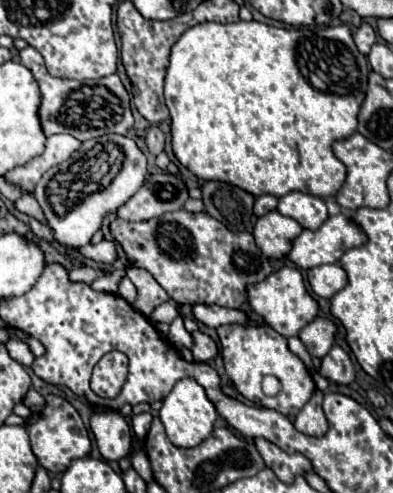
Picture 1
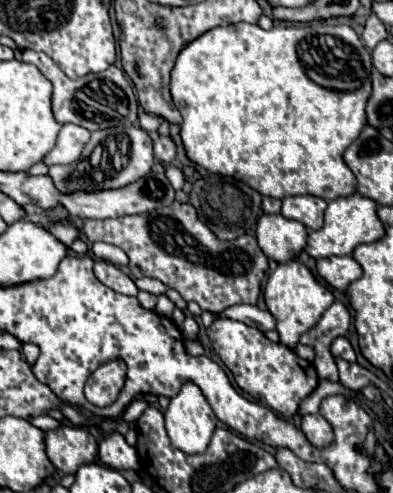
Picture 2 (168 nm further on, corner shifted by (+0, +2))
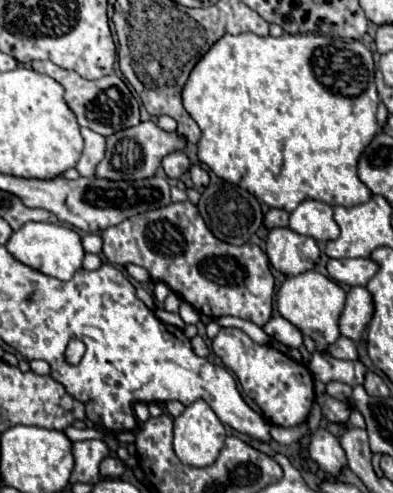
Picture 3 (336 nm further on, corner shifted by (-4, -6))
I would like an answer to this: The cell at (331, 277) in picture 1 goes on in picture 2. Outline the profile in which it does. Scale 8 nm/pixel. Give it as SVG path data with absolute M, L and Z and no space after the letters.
M330 256L316 260L316 272L328 286L344 290L350 282L362 276L360 264L352 256Z

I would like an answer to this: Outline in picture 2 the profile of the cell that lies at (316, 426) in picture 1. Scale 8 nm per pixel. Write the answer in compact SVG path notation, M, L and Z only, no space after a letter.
M308 414L308 416L302 416L302 424L300 424L302 432L306 434L306 438L318 446L318 448L324 448L332 442L334 434L332 434L332 426L328 424L328 420L322 416L322 414Z

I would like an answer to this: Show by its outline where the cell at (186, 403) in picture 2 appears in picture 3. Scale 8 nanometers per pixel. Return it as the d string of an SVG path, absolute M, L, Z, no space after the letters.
M196 400L194 404L186 406L186 410L178 418L174 418L174 452L186 466L194 468L210 466L218 458L224 438L226 438L224 424L218 420L214 410L204 400Z

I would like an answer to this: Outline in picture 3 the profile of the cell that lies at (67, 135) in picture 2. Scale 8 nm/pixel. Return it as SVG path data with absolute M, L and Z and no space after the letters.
M82 128L82 138L84 138L84 150L76 170L80 172L80 176L94 176L96 166L100 164L106 152L106 138L100 136L98 132L92 132L90 128Z

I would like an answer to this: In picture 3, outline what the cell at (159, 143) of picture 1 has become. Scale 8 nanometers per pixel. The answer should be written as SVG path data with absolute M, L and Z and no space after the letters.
M172 152L162 160L162 168L168 178L180 178L190 168L190 160L184 152Z

